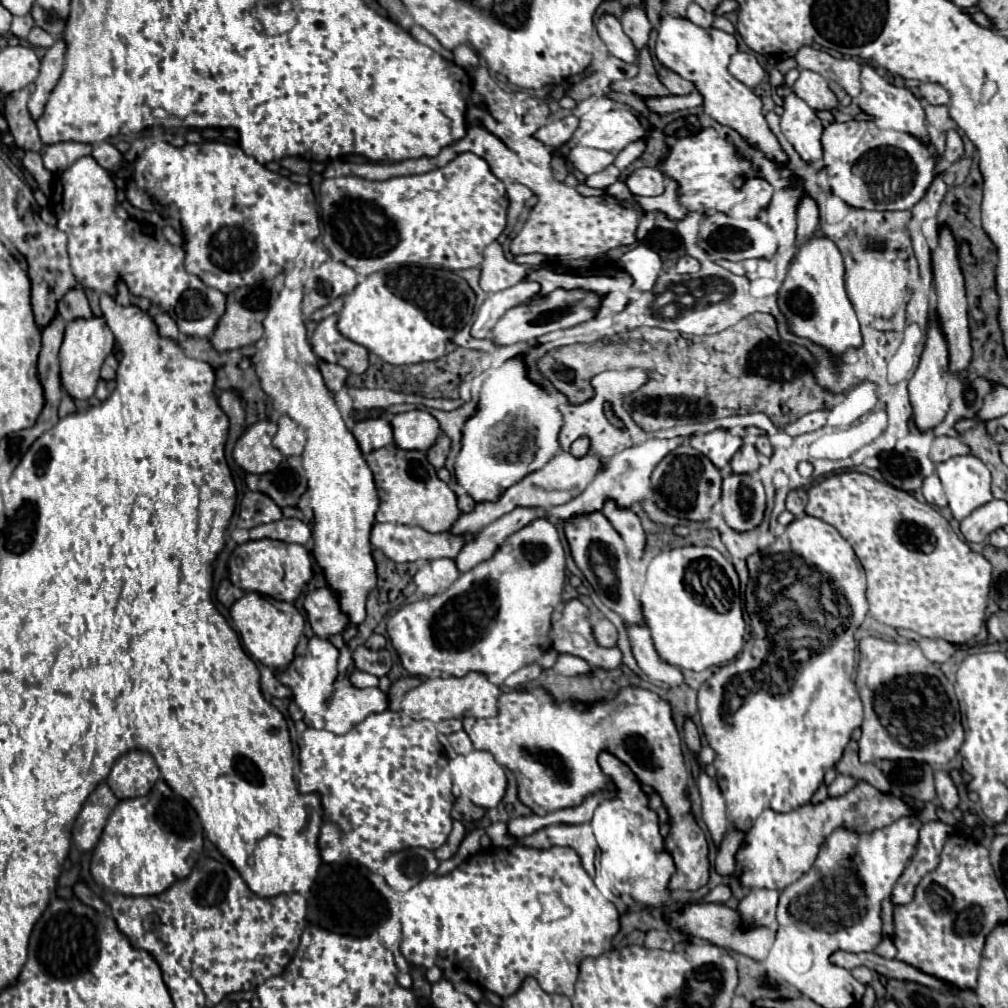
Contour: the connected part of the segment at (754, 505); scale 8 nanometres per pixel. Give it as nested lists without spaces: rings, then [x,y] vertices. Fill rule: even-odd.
[[[731,472],[723,480],[721,506],[725,522],[743,532],[755,528],[763,520],[765,512],[765,490],[755,474],[735,474]]]

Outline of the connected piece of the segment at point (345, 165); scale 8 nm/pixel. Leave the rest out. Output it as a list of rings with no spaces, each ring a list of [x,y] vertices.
[[[471,126],[465,138],[445,146],[433,158],[421,156],[421,158],[411,158],[411,160],[403,160],[403,162],[395,162],[395,164],[353,164],[353,162],[333,160],[331,164],[327,164],[323,176],[329,178],[329,176],[353,174],[353,176],[361,176],[361,178],[367,178],[367,180],[387,180],[387,178],[393,178],[393,176],[423,174],[423,172],[445,166],[457,154],[467,152],[467,150],[481,156],[481,158],[485,158],[487,164],[491,166],[491,172],[497,178],[501,178],[505,184],[507,182],[521,182],[521,184],[529,186],[539,196],[537,206],[529,212],[523,228],[511,240],[509,250],[511,250],[513,256],[539,252],[539,254],[545,254],[553,262],[557,262],[557,260],[559,262],[569,262],[569,260],[577,260],[577,258],[595,258],[599,254],[609,252],[611,248],[635,242],[637,224],[639,224],[641,214],[643,214],[643,210],[637,202],[621,202],[621,200],[617,200],[609,194],[581,196],[573,186],[561,184],[561,182],[545,176],[543,168],[537,168],[531,162],[521,162],[517,158],[517,154],[513,154],[499,138],[495,138],[491,132],[487,132],[481,126]]]

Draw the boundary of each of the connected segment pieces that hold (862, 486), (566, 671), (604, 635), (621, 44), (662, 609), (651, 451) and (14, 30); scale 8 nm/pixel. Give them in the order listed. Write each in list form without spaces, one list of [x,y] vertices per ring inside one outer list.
[[[841,472],[811,486],[805,512],[835,526],[853,546],[867,574],[869,614],[877,622],[893,628],[907,628],[925,638],[943,638],[957,646],[969,644],[979,634],[989,604],[991,564],[983,556],[975,556],[967,542],[963,542],[949,522],[927,502],[919,502],[909,492],[879,482],[867,474]]]
[[[559,654],[553,670],[561,676],[583,676],[583,674],[593,674],[593,668],[577,656],[569,656],[569,654]]]
[[[601,618],[599,622],[593,624],[593,636],[595,636],[597,644],[603,646],[603,648],[613,648],[615,642],[617,642],[615,626],[609,620],[605,620],[605,618]]]
[[[605,12],[595,20],[595,30],[599,34],[599,38],[605,42],[607,50],[625,60],[625,62],[635,62],[637,60],[637,50],[633,48],[631,40],[625,36],[621,22],[615,18],[615,14]]]
[[[687,546],[661,552],[647,568],[647,582],[641,592],[641,612],[651,630],[657,654],[683,670],[701,672],[709,666],[731,662],[743,648],[743,610],[739,596],[739,578],[727,558],[709,546]]]
[[[671,438],[671,440],[647,440],[639,446],[633,446],[633,448],[627,448],[619,454],[615,454],[613,458],[607,458],[605,462],[605,470],[599,472],[599,476],[595,476],[595,480],[577,496],[573,498],[571,502],[567,504],[561,504],[561,506],[553,506],[553,508],[547,508],[545,512],[547,514],[553,514],[557,516],[559,520],[567,520],[571,516],[577,516],[577,514],[583,514],[583,512],[593,512],[593,510],[601,510],[603,502],[607,498],[613,498],[619,506],[627,506],[627,508],[639,508],[639,502],[643,502],[645,498],[651,496],[651,472],[653,468],[673,450],[677,448],[679,444],[683,442],[683,438]]]
[[[27,14],[27,16],[15,16],[13,18],[13,24],[11,24],[11,34],[17,36],[17,38],[25,38],[29,34],[29,30],[33,28],[33,18]]]

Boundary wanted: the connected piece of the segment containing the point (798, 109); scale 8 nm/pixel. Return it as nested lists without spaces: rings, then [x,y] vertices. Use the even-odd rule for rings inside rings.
[[[791,90],[785,94],[785,112],[781,116],[781,132],[799,152],[801,160],[807,160],[811,166],[821,160],[819,138],[821,136],[821,120],[815,111],[803,100],[799,100]]]

